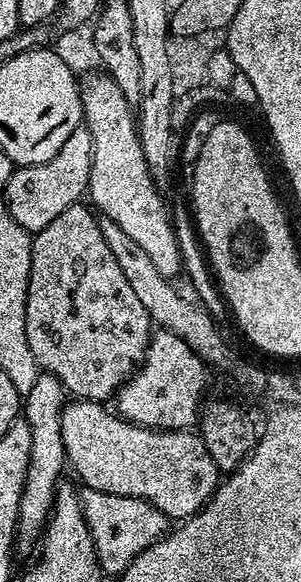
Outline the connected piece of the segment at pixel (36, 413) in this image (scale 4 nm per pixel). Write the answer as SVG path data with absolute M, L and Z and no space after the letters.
M40 374L33 383L32 390L28 390L28 394L21 401L20 412L28 424L32 448L18 506L16 536L19 541L39 539L56 491L56 483L60 478L58 474L62 468L67 467L66 451L62 442L62 410L67 400L68 393L55 376Z

